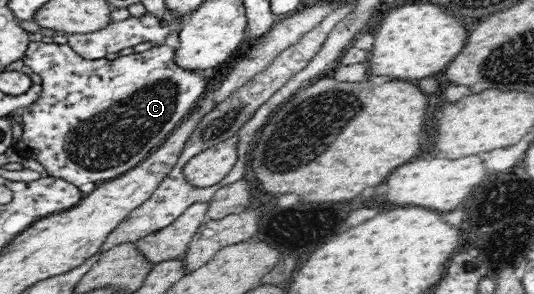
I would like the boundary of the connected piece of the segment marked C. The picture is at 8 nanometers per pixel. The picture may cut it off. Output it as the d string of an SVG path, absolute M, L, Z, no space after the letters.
M34 42L30 43L28 49L24 53L24 57L21 57L22 63L26 67L32 68L35 74L38 74L42 78L42 93L36 101L29 103L23 109L20 109L20 115L22 120L22 133L20 137L16 137L16 146L26 147L28 151L32 151L32 157L34 161L38 161L42 167L54 178L59 178L74 186L82 185L86 182L101 183L115 177L118 177L121 173L124 173L127 169L132 169L137 163L140 163L143 159L148 157L148 154L156 147L183 119L183 117L194 107L198 100L206 93L206 79L198 76L196 73L185 73L185 71L179 71L173 63L171 63L171 57L174 48L167 44L153 45L150 49L142 51L141 53L133 53L126 56L118 56L114 60L96 59L90 60L78 55L72 49L70 44L58 44L58 43L44 43Z

